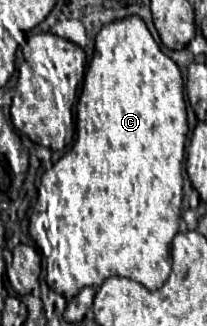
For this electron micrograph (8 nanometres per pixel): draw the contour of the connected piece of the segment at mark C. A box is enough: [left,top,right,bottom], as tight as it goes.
[29,17,188,297]

